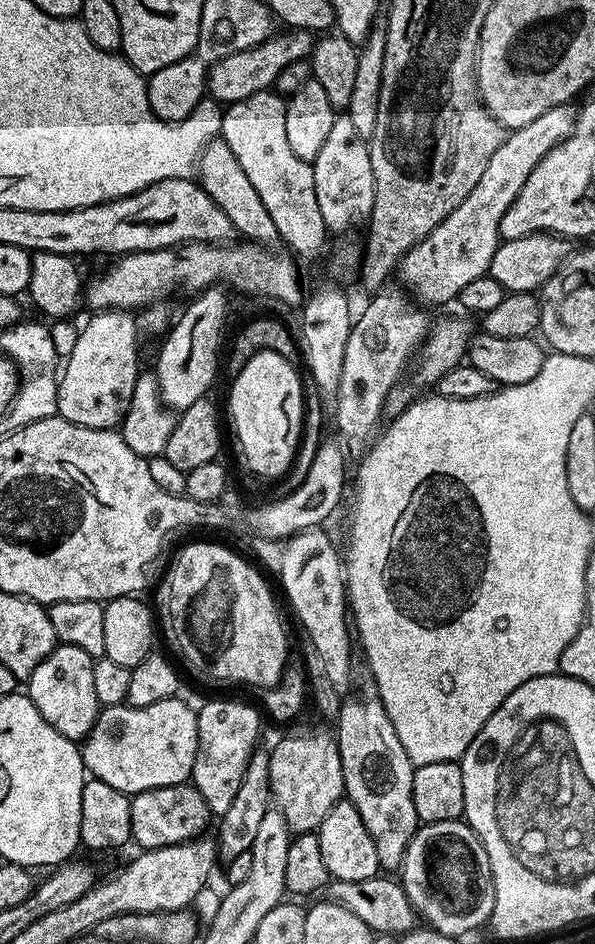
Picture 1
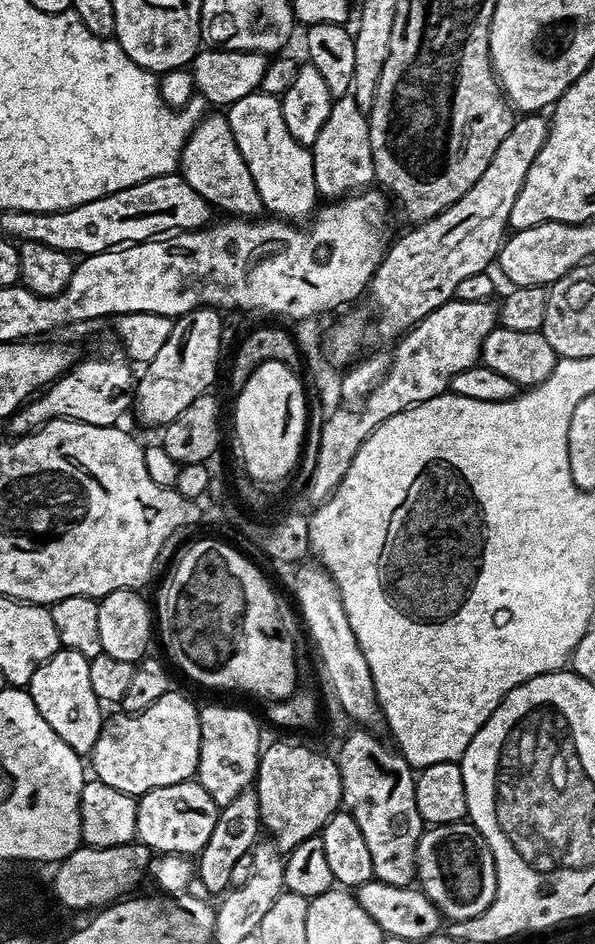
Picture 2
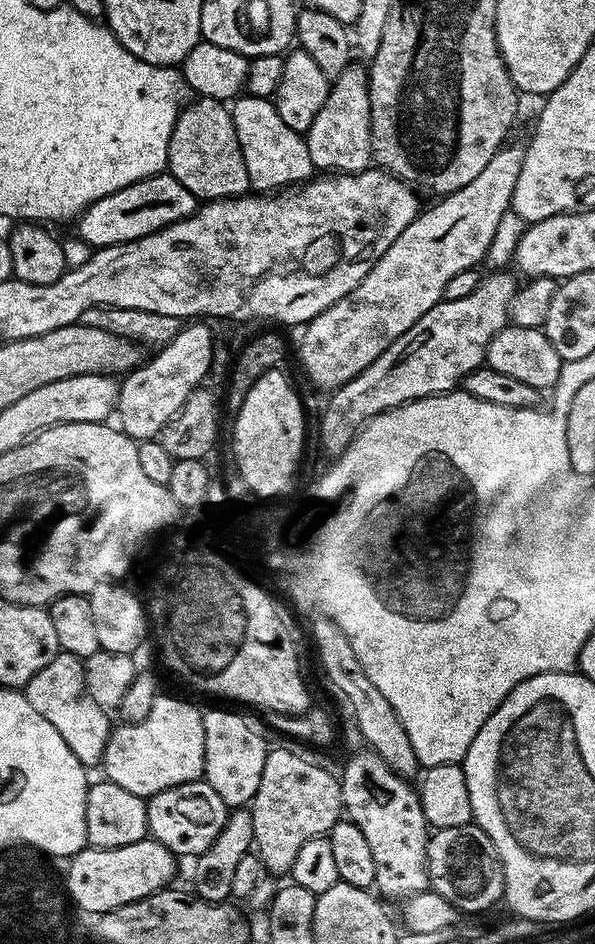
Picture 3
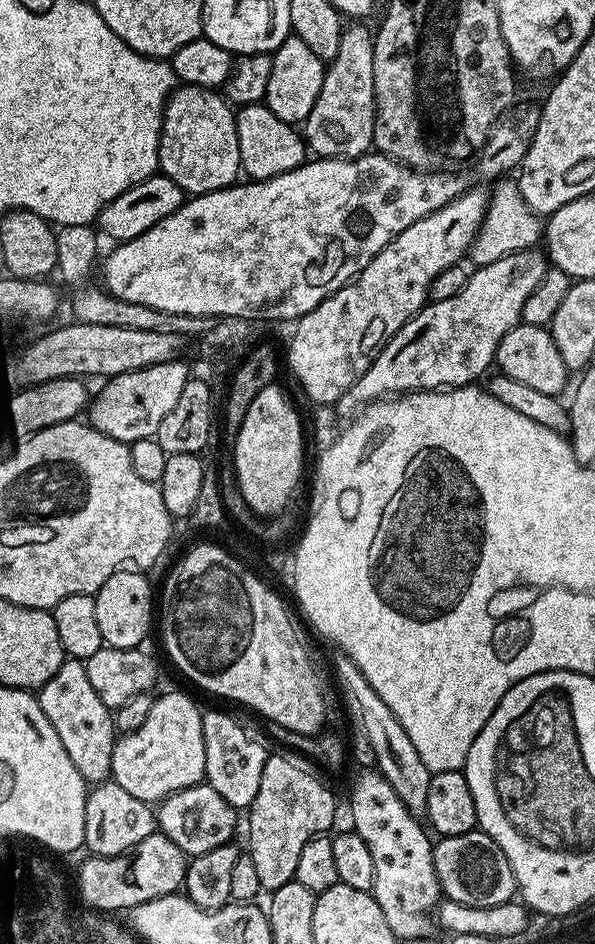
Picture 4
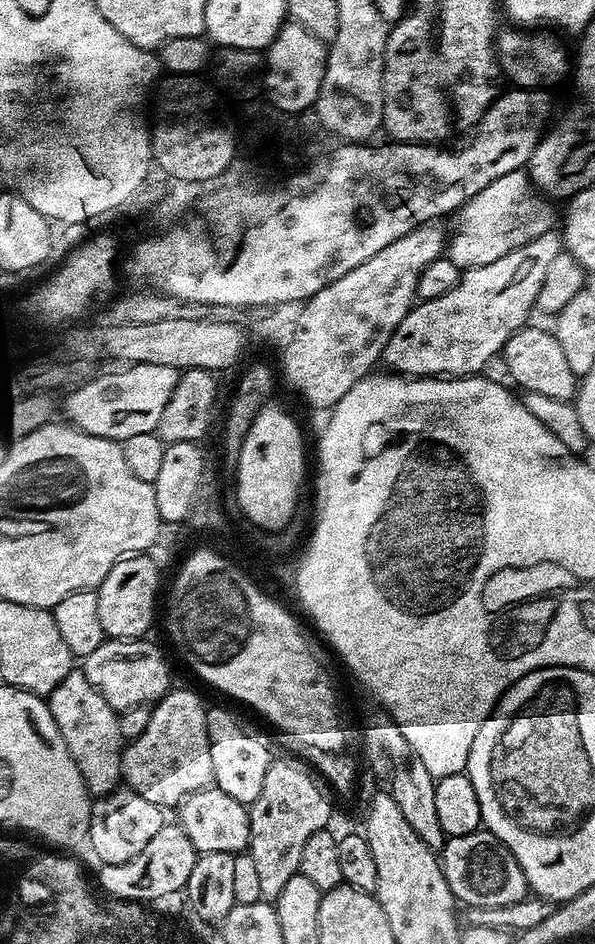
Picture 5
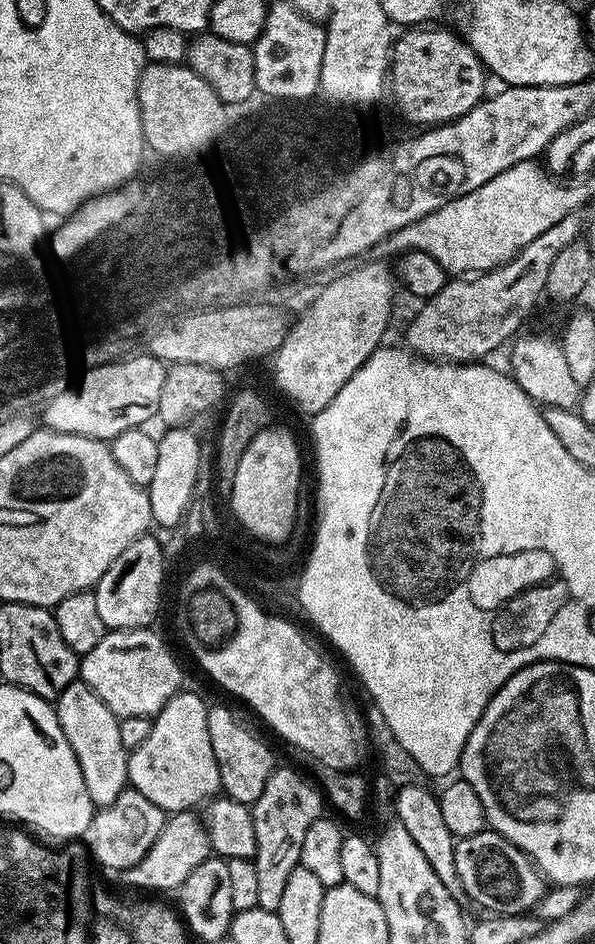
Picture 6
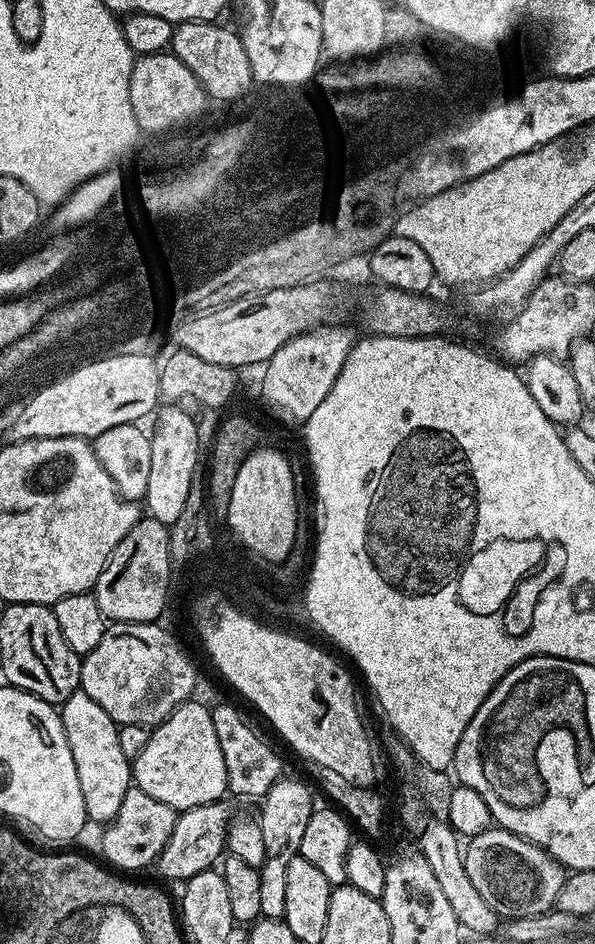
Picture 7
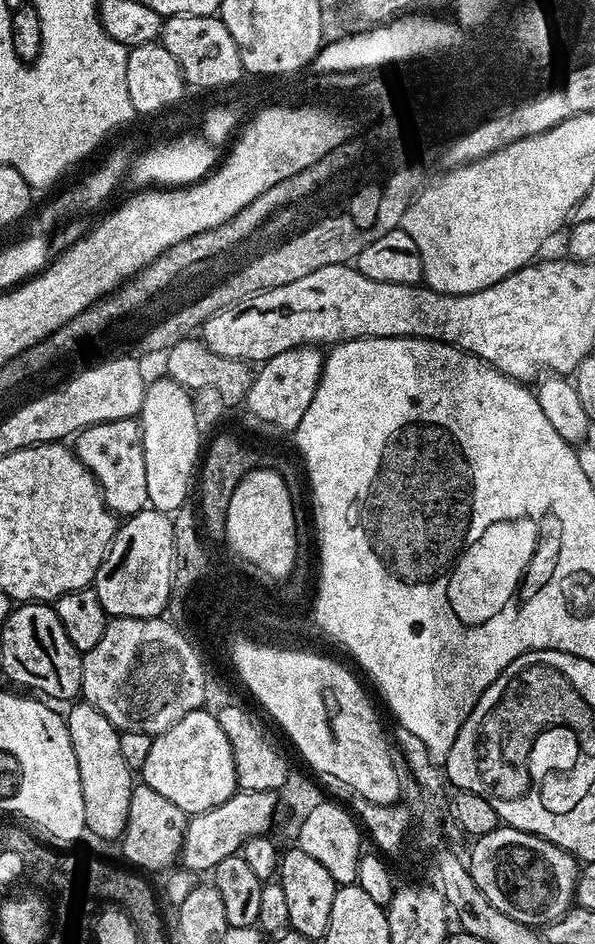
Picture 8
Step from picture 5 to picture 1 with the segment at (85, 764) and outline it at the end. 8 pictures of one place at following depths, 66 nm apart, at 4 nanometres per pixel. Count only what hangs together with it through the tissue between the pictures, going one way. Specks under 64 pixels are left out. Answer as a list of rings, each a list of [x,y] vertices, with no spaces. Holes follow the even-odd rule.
[[[57,643],[56,648],[30,674],[26,694],[34,702],[38,714],[67,740],[83,741],[100,717],[101,705],[94,694],[94,657],[78,646]]]

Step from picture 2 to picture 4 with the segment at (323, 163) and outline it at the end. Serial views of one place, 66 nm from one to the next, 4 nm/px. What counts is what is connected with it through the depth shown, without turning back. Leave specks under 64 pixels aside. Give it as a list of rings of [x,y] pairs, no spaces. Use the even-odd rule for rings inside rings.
[[[352,22],[345,27],[342,42],[338,46],[338,54],[324,70],[322,90],[318,94],[318,102],[314,102],[314,110],[302,122],[302,135],[307,147],[312,148],[317,157],[339,156],[355,158],[365,155],[373,147],[374,118],[376,117],[376,99],[374,98],[374,39],[373,29],[363,28],[363,23]]]

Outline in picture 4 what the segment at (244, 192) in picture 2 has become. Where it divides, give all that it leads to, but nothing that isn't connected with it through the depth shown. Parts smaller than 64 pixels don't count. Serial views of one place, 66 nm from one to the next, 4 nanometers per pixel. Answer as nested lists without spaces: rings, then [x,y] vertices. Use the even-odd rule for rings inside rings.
[[[211,88],[184,91],[188,92],[177,91],[164,106],[159,171],[178,182],[178,186],[192,196],[228,188],[237,183],[242,172],[233,105]]]

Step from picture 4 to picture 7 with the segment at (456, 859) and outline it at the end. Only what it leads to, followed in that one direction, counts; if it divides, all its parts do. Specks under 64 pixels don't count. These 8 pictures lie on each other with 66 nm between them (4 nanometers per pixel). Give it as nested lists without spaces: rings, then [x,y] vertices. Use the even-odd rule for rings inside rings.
[[[493,826],[471,837],[463,853],[466,878],[470,878],[474,890],[482,894],[486,906],[493,908],[497,917],[505,921],[517,920],[551,912],[556,908],[558,894],[562,894],[566,869],[544,848],[523,840],[518,834],[507,832],[505,828]]]

